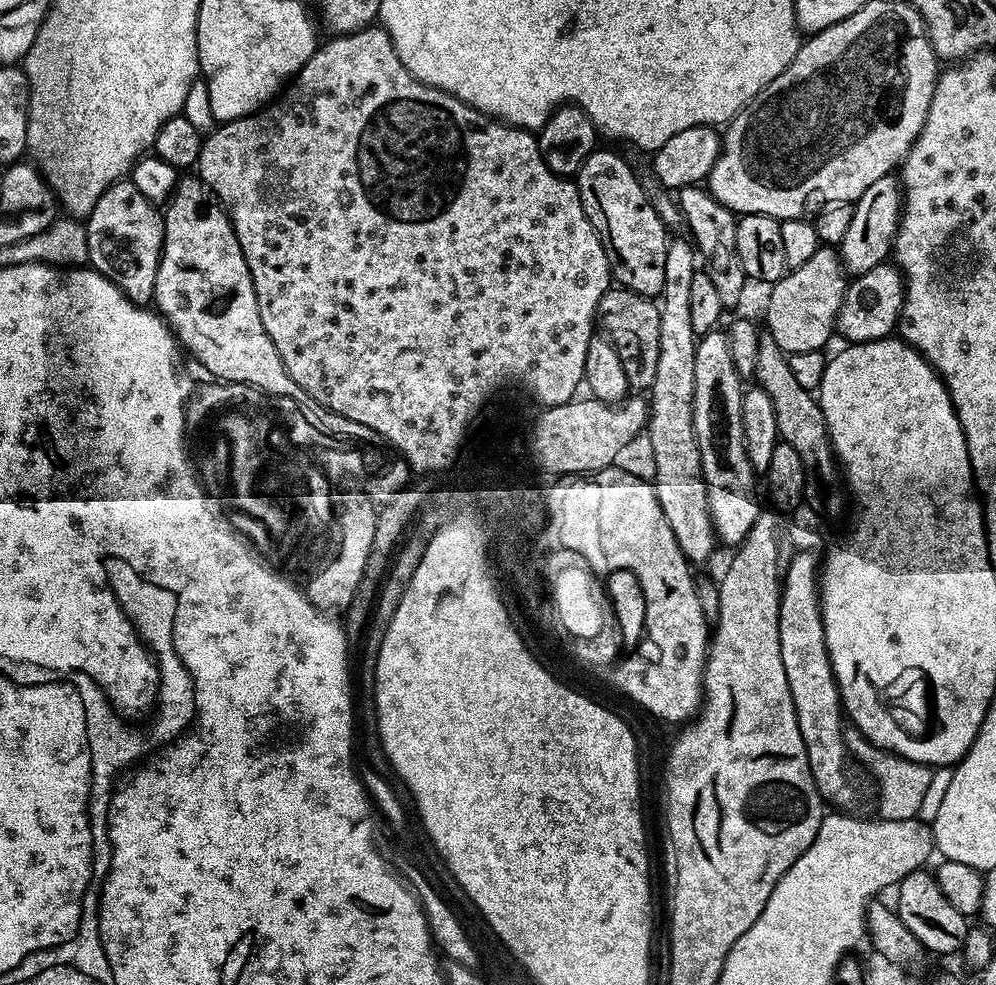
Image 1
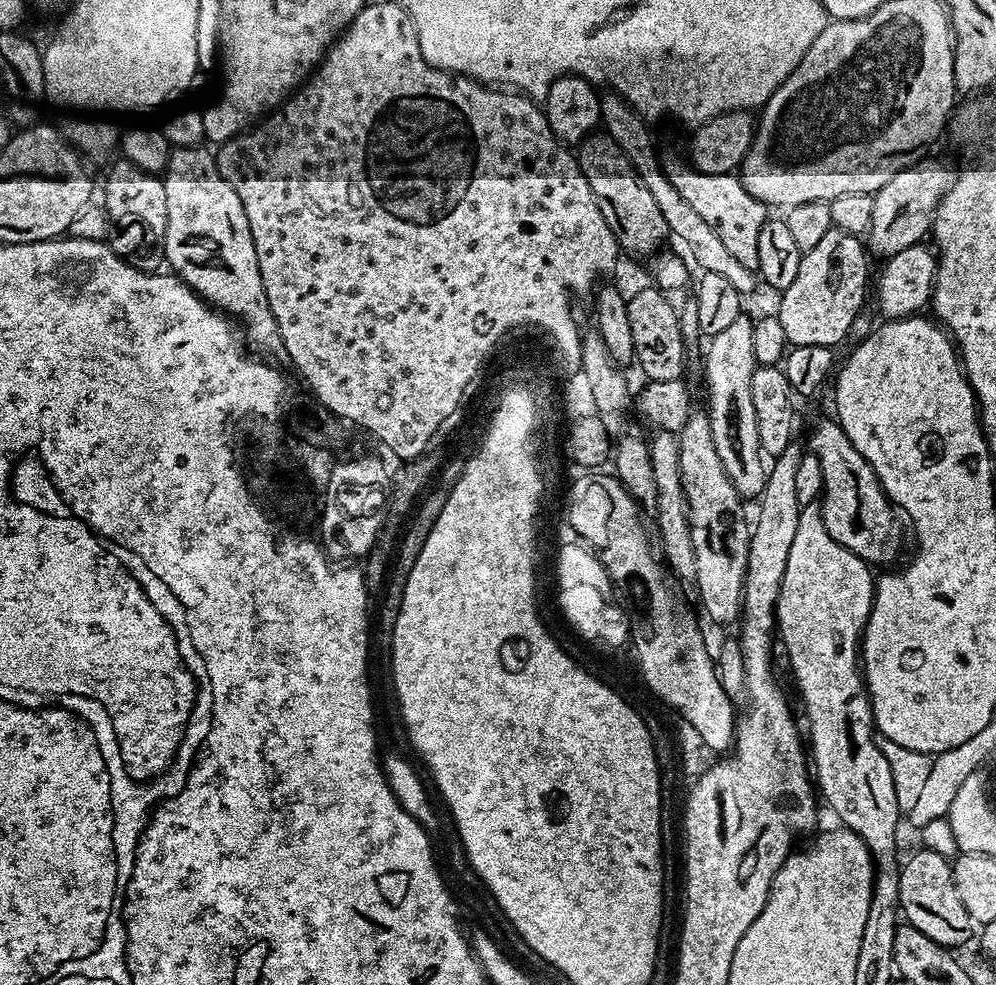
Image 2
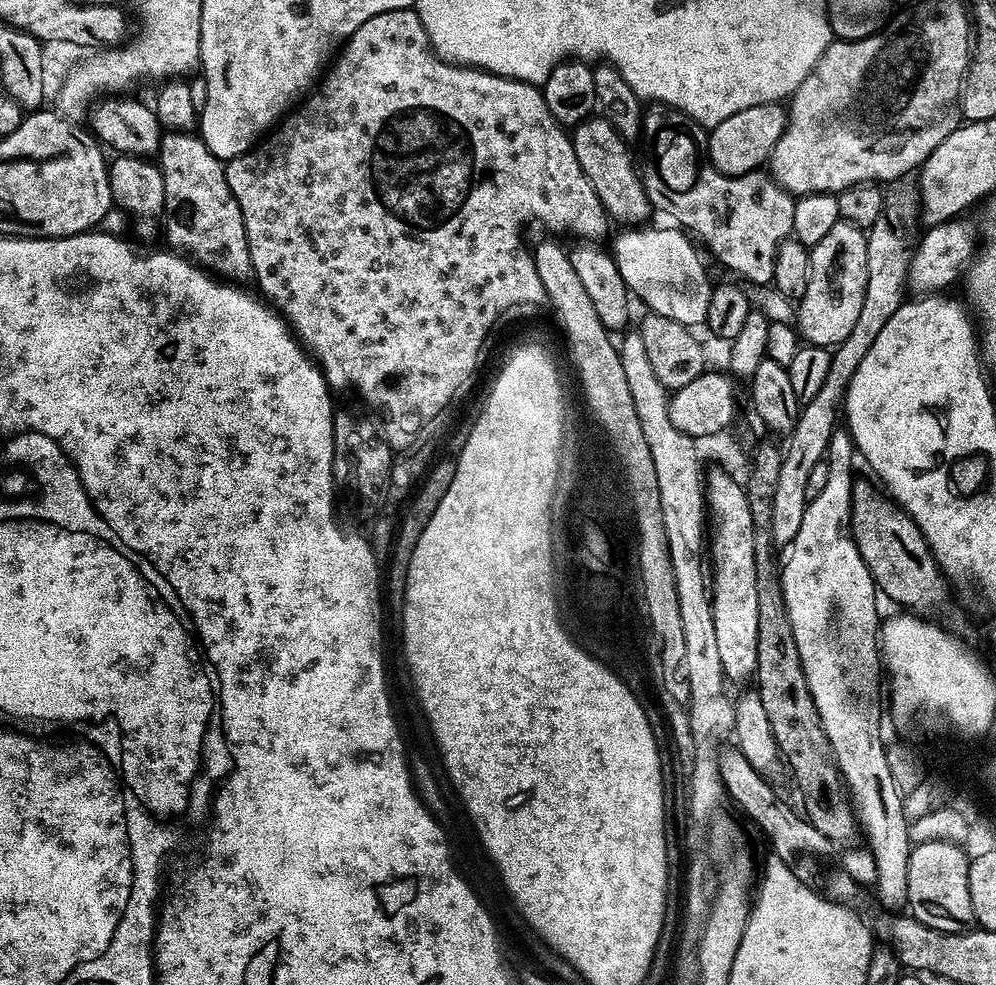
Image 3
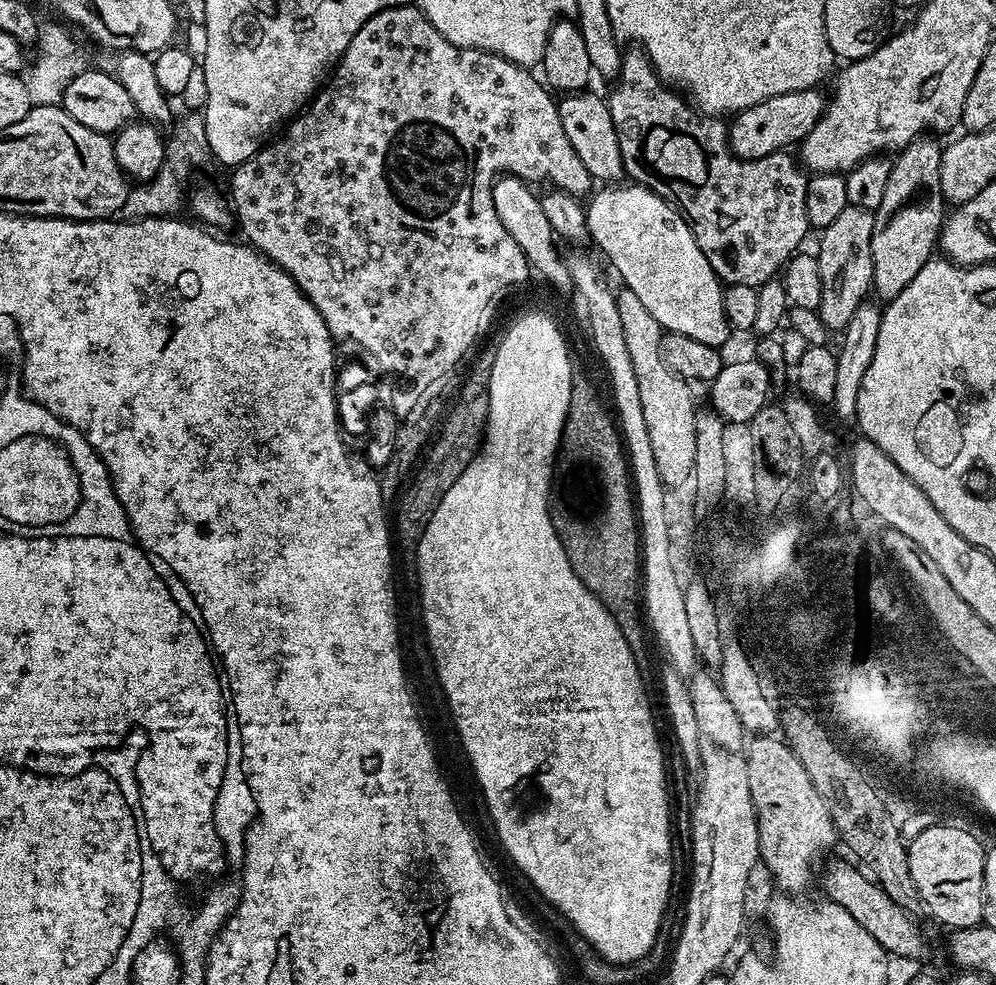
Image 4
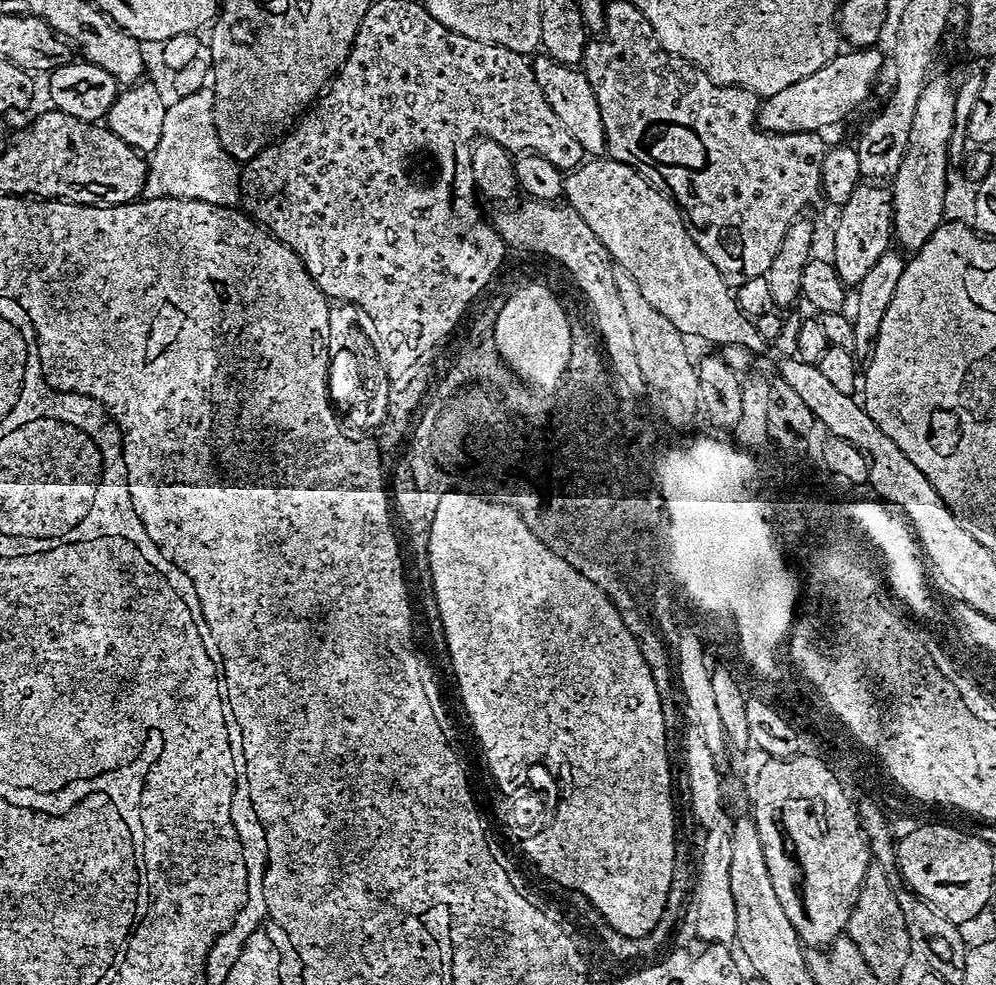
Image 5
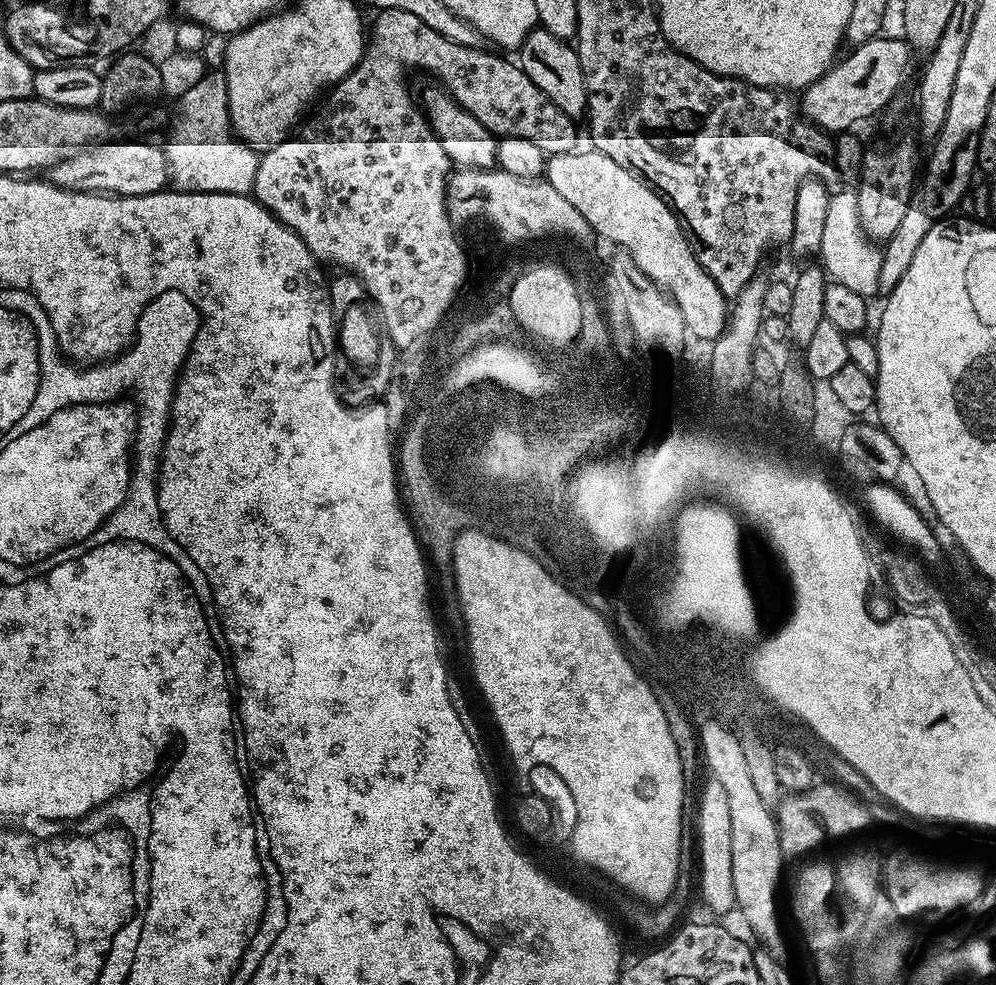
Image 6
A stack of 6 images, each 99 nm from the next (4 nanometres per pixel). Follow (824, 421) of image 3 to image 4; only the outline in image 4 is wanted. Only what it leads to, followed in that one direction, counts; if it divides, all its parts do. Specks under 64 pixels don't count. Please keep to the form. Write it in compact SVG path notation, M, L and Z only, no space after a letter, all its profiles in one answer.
M925 134L919 136L916 140L912 140L907 146L900 149L898 155L892 160L892 169L890 170L890 178L886 182L886 194L882 197L882 206L878 206L874 213L876 221L874 222L874 234L872 235L871 291L873 293L877 292L877 294L881 296L879 299L884 302L894 299L898 294L902 294L902 290L906 290L906 286L910 286L910 282L914 282L914 274L918 274L918 270L922 270L922 266L926 266L926 262L933 259L934 253L938 248L940 230L943 228L946 219L946 211L944 212L944 208L946 209L946 201L942 194L942 190L940 189L940 171L942 170L942 154L944 153L944 148L942 147L942 144L939 144L936 140L939 139Z

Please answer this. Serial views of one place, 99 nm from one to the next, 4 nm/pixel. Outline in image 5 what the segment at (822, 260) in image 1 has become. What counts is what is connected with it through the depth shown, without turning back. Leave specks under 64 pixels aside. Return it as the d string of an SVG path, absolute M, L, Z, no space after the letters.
M862 182L854 194L850 194L850 198L839 205L838 212L840 217L832 232L830 259L845 286L855 286L862 282L862 278L866 278L870 266L874 266L874 262L878 262L878 258L882 258L882 254L889 251L893 243L891 191L876 182Z

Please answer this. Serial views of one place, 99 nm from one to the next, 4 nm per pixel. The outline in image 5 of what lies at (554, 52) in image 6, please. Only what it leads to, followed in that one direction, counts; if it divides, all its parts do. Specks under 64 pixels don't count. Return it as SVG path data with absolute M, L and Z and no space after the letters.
M543 54L537 55L535 59L531 61L531 66L538 78L538 86L542 86L542 94L546 94L550 110L558 114L558 122L562 122L562 126L574 134L574 139L581 144L585 154L592 158L603 157L608 147L606 126L602 126L602 110L598 110L598 98L594 98L588 76L579 67L554 62L554 58Z

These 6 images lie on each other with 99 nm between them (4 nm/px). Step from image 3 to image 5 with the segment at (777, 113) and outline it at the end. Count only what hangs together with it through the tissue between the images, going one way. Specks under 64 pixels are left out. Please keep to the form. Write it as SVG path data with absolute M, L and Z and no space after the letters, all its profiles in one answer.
M879 47L858 48L848 53L838 54L826 66L798 78L794 86L778 90L778 94L763 97L758 113L758 127L763 132L774 132L778 136L795 132L823 133L824 128L840 124L855 108L860 108L868 100L880 71L884 68L884 56Z

